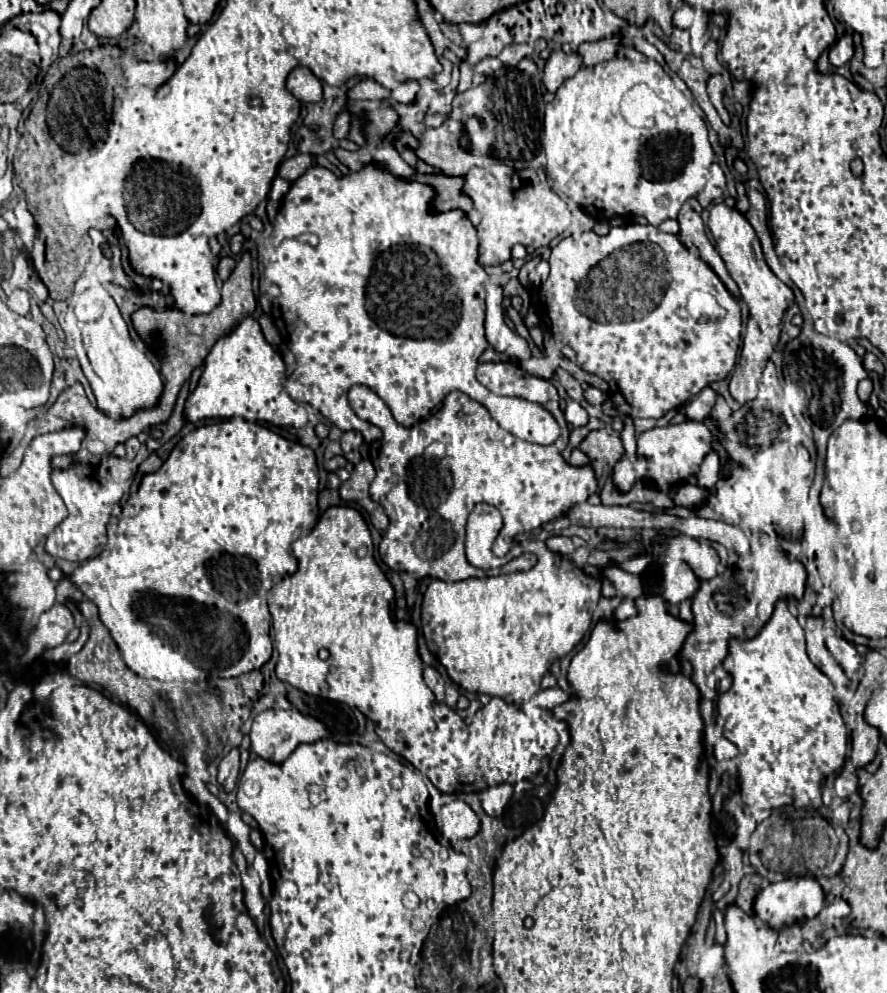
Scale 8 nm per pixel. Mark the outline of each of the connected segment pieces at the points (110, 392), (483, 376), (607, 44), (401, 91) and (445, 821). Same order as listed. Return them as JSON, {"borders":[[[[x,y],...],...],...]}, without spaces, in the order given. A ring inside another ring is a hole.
{"borders":[[[[82,276],[74,286],[74,294],[56,308],[56,316],[66,334],[66,342],[76,348],[80,366],[96,396],[96,406],[104,414],[110,418],[128,418],[140,408],[158,404],[160,390],[164,388],[160,370],[146,352],[134,344],[114,298],[98,280]]],[[[512,362],[480,363],[476,375],[479,377],[479,382],[484,384],[488,390],[494,390],[494,394],[516,396],[516,398],[524,398],[524,400],[538,400],[542,406],[546,406],[546,409],[554,414],[554,418],[560,424],[560,428],[562,428],[560,438],[552,446],[540,446],[540,444],[530,444],[526,440],[520,440],[520,438],[508,434],[504,428],[500,428],[498,422],[488,416],[488,410],[484,410],[478,402],[472,402],[466,394],[462,394],[458,390],[454,390],[446,396],[444,406],[440,408],[440,414],[434,414],[432,418],[428,418],[424,422],[416,422],[410,428],[400,426],[392,417],[385,402],[368,387],[354,385],[348,392],[349,404],[355,414],[362,420],[379,427],[383,432],[381,449],[380,440],[374,442],[373,453],[372,443],[369,446],[370,458],[376,471],[376,476],[370,484],[370,496],[372,496],[372,500],[380,502],[386,516],[390,518],[390,526],[380,542],[380,556],[392,570],[416,574],[418,578],[432,576],[438,580],[464,580],[470,576],[484,578],[486,572],[472,568],[464,554],[464,526],[466,526],[466,518],[474,504],[486,502],[500,510],[500,514],[504,518],[504,526],[500,530],[500,536],[496,538],[494,552],[496,552],[496,556],[506,556],[518,534],[540,528],[542,524],[562,516],[572,504],[586,502],[588,496],[598,490],[594,470],[590,464],[582,466],[582,468],[574,468],[562,458],[562,450],[568,446],[570,430],[568,430],[568,422],[560,410],[558,390],[550,380],[530,376],[528,372],[524,372],[520,366],[514,366]],[[432,442],[442,442],[446,446],[446,456],[442,460],[418,462],[418,460],[422,460],[426,446]],[[418,464],[426,464],[428,472],[418,474]]],[[[610,36],[602,38],[598,42],[586,42],[578,48],[578,54],[584,58],[584,66],[594,66],[598,62],[612,60],[616,56],[616,50],[620,48],[620,36]]],[[[412,80],[402,82],[402,84],[398,84],[392,90],[392,98],[396,102],[400,102],[400,104],[412,104],[414,102],[414,96],[416,96],[416,92],[414,92],[414,82]]],[[[456,798],[452,804],[442,808],[442,834],[456,842],[462,838],[472,838],[480,830],[480,818],[462,800]]]]}

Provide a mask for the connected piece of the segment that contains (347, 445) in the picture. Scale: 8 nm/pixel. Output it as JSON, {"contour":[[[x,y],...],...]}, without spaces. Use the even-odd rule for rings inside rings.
{"contour":[[[344,432],[342,440],[340,440],[340,446],[344,452],[350,452],[350,450],[358,450],[358,446],[362,444],[362,436],[356,434],[356,432]]]}

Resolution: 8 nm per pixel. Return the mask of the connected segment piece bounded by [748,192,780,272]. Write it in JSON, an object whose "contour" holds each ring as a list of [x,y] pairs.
{"contour":[[[754,192],[750,196],[750,204],[752,204],[752,210],[748,214],[748,220],[750,220],[752,228],[756,230],[760,242],[762,242],[764,258],[766,258],[766,262],[768,262],[768,266],[770,266],[772,272],[780,272],[780,262],[778,262],[778,256],[774,252],[772,234],[770,234],[768,220],[766,220],[766,198],[760,192]]]}

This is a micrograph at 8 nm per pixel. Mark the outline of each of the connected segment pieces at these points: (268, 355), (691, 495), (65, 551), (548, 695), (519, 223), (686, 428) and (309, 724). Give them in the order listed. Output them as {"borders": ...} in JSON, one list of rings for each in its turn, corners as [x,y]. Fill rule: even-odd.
{"borders":[[[[244,318],[238,328],[220,338],[210,350],[200,382],[184,404],[186,422],[204,418],[244,418],[250,422],[268,422],[274,426],[304,426],[306,410],[298,410],[286,392],[286,366],[282,356],[266,342],[258,320]]],[[[682,484],[676,492],[674,492],[674,504],[676,506],[684,506],[684,508],[692,508],[696,502],[704,500],[710,492],[704,488],[698,488],[696,484]]],[[[74,464],[68,470],[52,470],[52,484],[56,492],[62,496],[68,516],[48,534],[44,550],[54,558],[70,560],[70,562],[84,562],[92,558],[98,548],[107,542],[107,524],[112,514],[112,506],[120,502],[124,490],[118,482],[110,478],[88,478],[88,466]]],[[[550,688],[550,690],[542,690],[542,692],[540,692],[540,704],[542,704],[544,708],[548,708],[548,710],[552,710],[554,706],[566,702],[568,698],[570,698],[570,694],[566,694],[566,692],[560,690],[560,688]]],[[[472,168],[464,176],[462,194],[466,194],[474,202],[476,210],[482,214],[482,220],[476,227],[480,266],[500,266],[508,262],[510,250],[516,244],[532,248],[548,246],[570,226],[572,214],[566,208],[566,202],[552,192],[550,184],[540,174],[516,184],[514,178],[510,178],[508,182],[500,182],[484,168]]],[[[688,420],[684,424],[676,426],[666,426],[666,428],[654,428],[648,432],[642,432],[638,436],[638,448],[636,448],[636,458],[622,458],[616,462],[614,472],[612,472],[612,482],[618,488],[618,492],[626,494],[630,492],[632,484],[640,480],[648,480],[654,486],[662,486],[672,490],[676,484],[688,480],[690,476],[696,476],[700,470],[700,464],[706,454],[712,450],[712,434],[702,422]]],[[[292,708],[290,710],[266,710],[254,718],[254,724],[250,730],[250,740],[252,740],[250,750],[258,758],[264,758],[274,764],[282,764],[298,744],[316,742],[322,738],[330,738],[330,734],[328,730],[324,730],[324,726],[320,726],[320,722],[316,722],[316,718],[304,718],[304,714],[296,714],[296,710]]]]}

